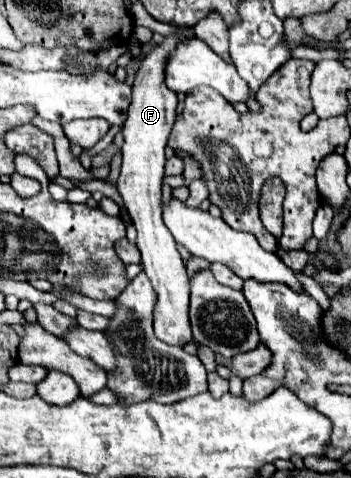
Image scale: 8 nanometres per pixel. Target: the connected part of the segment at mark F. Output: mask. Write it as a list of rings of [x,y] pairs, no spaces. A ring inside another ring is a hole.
[[[168,36],[162,44],[158,44],[152,54],[148,54],[140,70],[136,74],[132,86],[132,102],[128,108],[128,118],[124,122],[124,146],[122,146],[122,168],[118,176],[118,192],[124,198],[128,214],[138,230],[136,246],[142,254],[142,268],[148,274],[154,290],[156,290],[156,306],[154,306],[154,334],[166,342],[176,346],[186,346],[192,342],[192,330],[188,320],[188,274],[186,266],[176,250],[176,242],[166,230],[162,222],[162,204],[160,204],[160,188],[164,176],[164,148],[170,136],[170,130],[176,120],[176,92],[172,92],[164,82],[164,68],[168,54],[182,40],[176,36]]]

